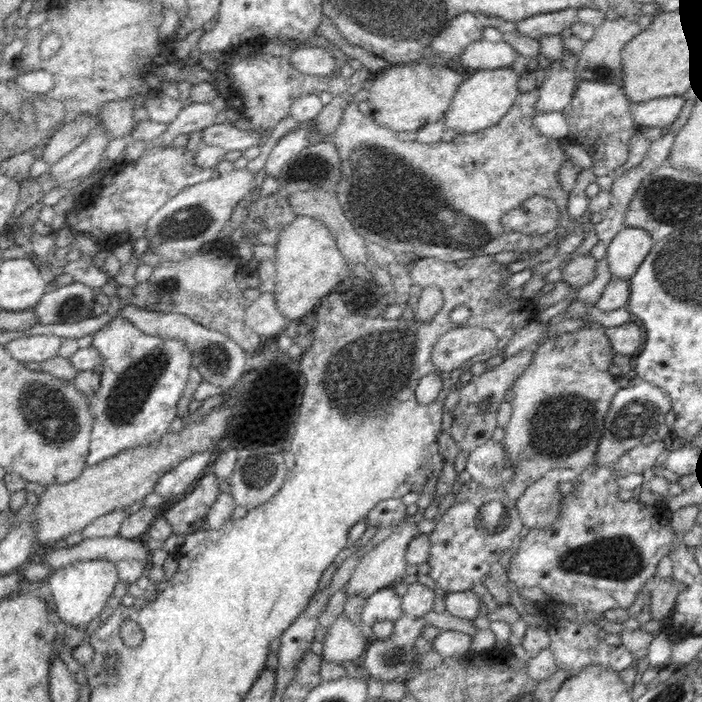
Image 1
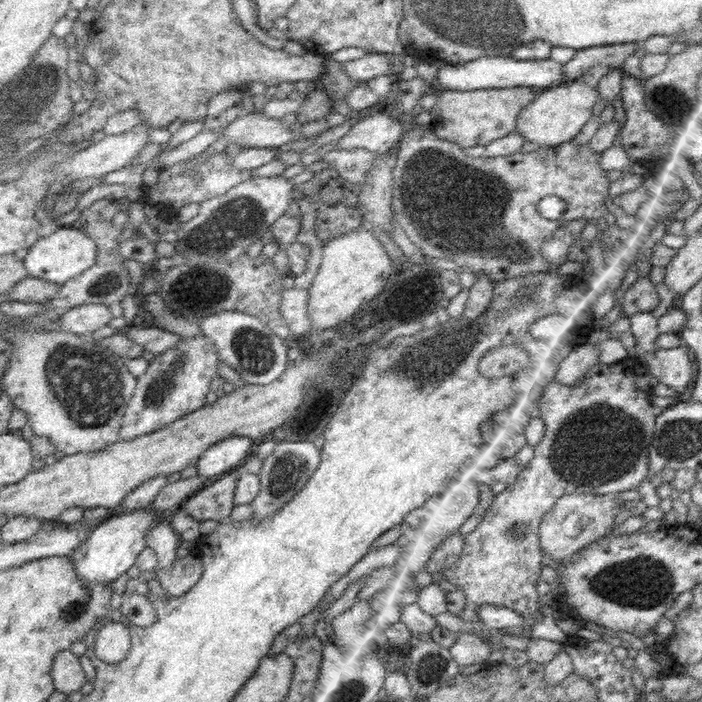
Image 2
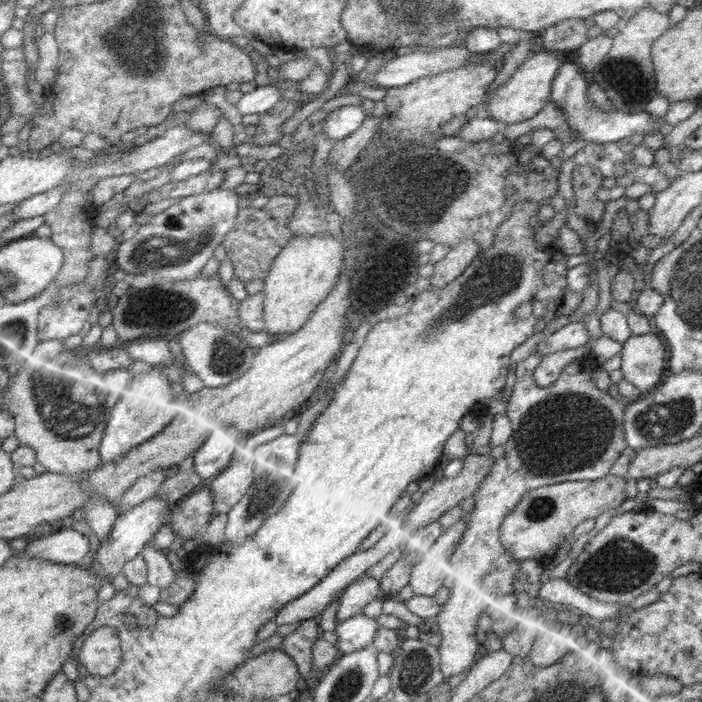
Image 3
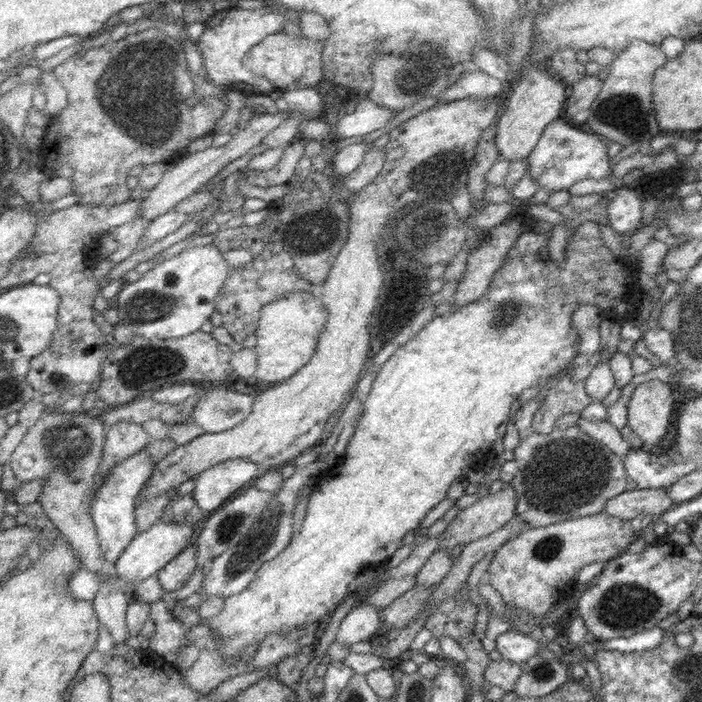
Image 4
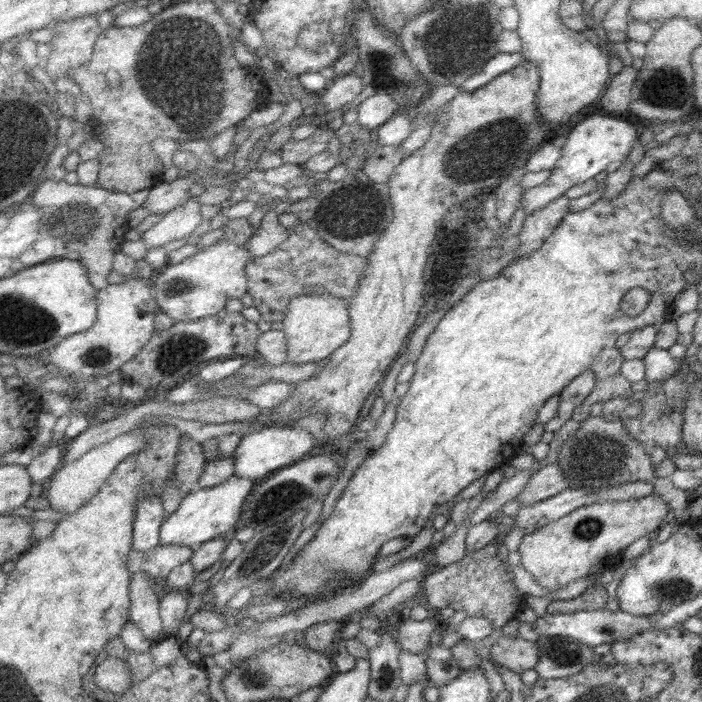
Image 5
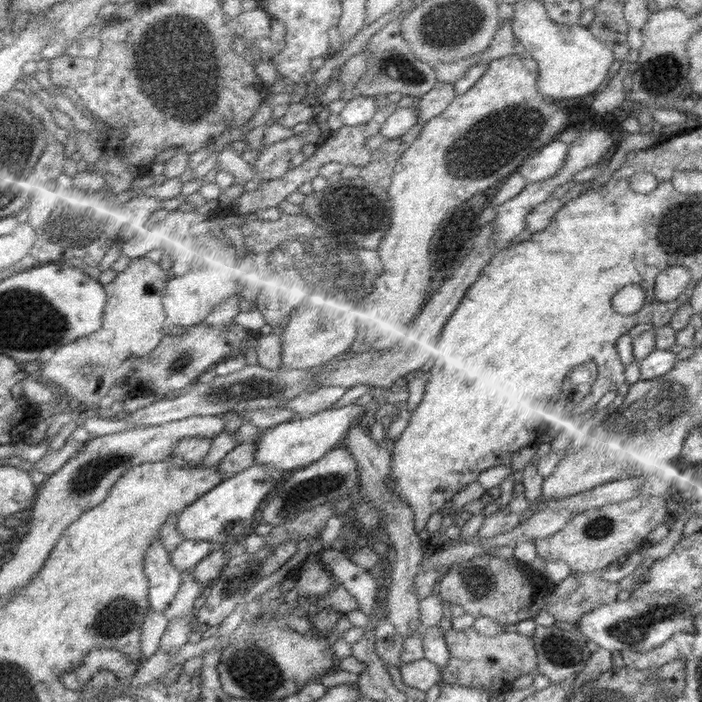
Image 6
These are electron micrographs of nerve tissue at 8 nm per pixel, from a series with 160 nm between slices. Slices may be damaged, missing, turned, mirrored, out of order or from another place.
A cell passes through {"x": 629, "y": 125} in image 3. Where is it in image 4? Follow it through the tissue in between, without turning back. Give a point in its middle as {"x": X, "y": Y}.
{"x": 563, "y": 156}

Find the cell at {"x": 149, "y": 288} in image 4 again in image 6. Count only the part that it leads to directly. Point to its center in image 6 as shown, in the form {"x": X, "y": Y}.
{"x": 187, "y": 299}

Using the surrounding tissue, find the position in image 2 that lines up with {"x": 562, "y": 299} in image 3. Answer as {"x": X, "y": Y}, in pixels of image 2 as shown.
{"x": 600, "y": 310}

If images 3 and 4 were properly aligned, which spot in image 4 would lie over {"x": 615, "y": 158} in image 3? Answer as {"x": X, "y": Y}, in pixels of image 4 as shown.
{"x": 613, "y": 199}

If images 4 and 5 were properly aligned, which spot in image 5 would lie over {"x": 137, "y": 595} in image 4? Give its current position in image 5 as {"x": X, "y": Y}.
{"x": 168, "y": 572}

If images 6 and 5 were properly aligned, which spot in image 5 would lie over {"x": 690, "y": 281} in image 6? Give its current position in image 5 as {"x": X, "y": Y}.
{"x": 695, "y": 283}

